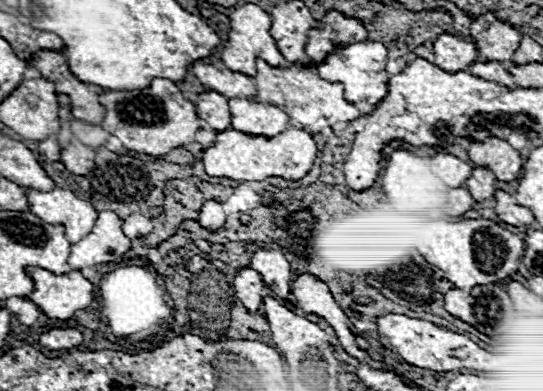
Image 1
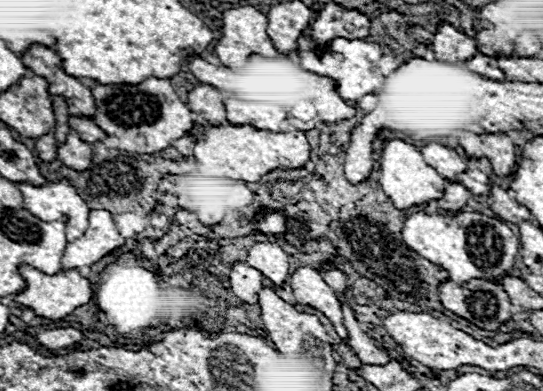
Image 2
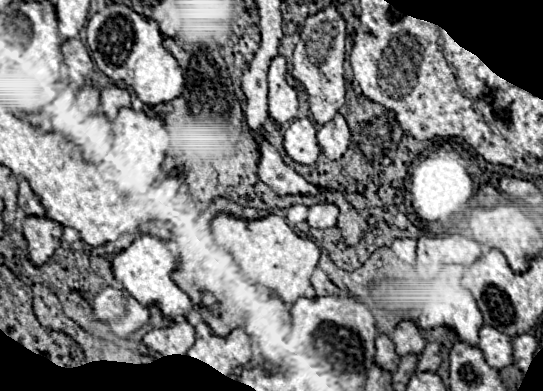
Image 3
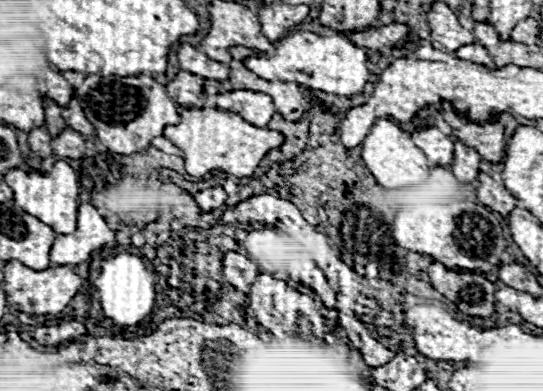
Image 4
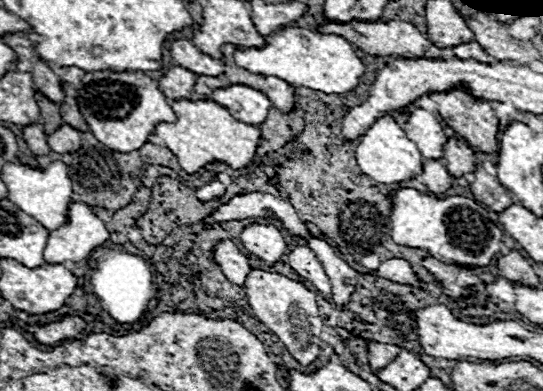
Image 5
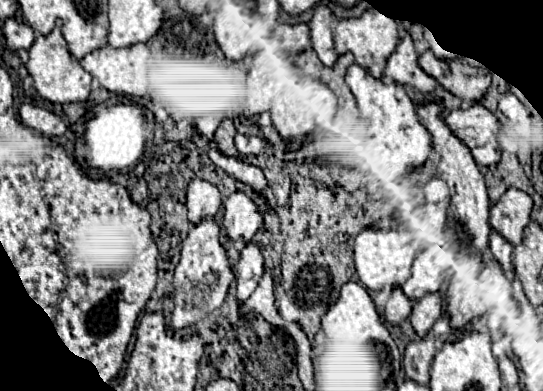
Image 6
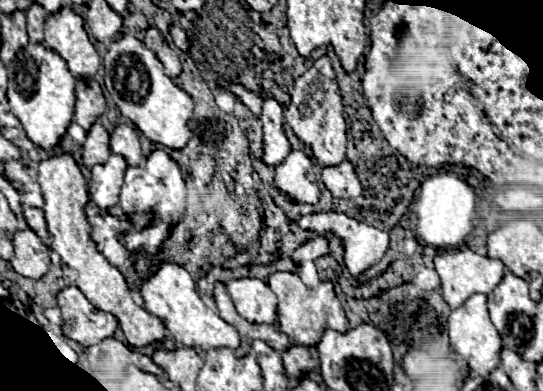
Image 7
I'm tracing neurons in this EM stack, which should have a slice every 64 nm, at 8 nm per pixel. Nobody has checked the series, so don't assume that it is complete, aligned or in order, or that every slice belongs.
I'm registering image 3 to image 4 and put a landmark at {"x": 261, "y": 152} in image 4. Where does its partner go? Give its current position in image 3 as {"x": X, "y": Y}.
{"x": 251, "y": 233}

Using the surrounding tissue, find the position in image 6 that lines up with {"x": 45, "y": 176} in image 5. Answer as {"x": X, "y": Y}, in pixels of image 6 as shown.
{"x": 149, "y": 13}

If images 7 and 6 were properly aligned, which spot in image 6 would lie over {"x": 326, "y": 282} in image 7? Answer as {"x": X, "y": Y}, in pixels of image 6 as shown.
{"x": 254, "y": 101}

